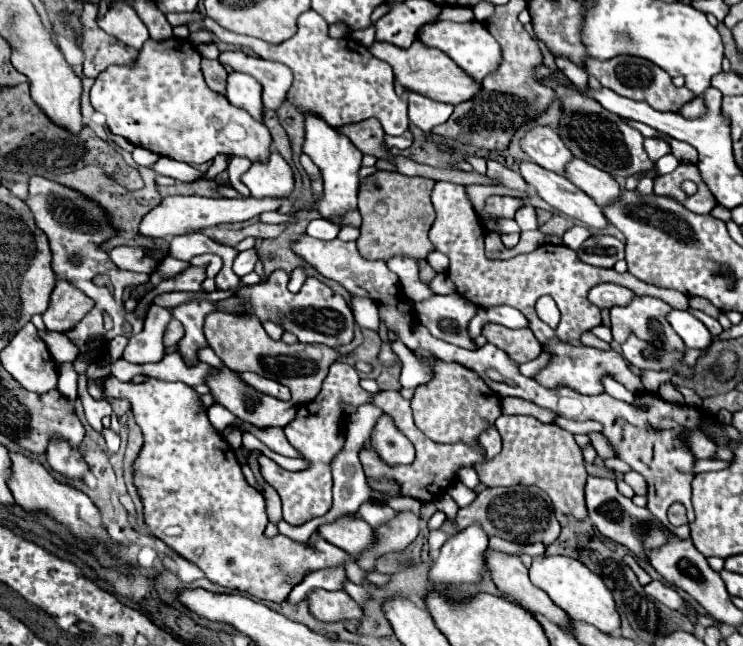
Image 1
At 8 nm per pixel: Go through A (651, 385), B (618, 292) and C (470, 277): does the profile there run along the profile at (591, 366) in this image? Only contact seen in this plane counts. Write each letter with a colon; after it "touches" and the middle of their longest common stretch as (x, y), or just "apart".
A: touches (642, 384)
B: apart
C: touches (552, 337)

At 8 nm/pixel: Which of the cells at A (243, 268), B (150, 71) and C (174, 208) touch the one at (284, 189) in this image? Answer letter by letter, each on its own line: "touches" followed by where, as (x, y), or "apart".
A: apart
B: touches (264, 159)
C: touches (265, 197)

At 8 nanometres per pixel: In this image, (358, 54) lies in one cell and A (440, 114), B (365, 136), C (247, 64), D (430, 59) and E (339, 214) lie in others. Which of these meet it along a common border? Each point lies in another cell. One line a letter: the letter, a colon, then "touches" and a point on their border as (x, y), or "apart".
A: touches (406, 110)
B: touches (365, 119)
C: touches (273, 61)
D: touches (382, 60)
E: touches (321, 119)

